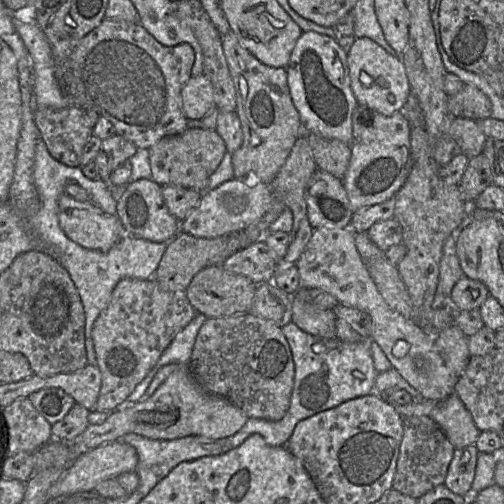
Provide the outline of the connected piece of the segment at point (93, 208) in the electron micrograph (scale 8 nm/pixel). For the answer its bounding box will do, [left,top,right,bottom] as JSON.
[58,193,125,252]

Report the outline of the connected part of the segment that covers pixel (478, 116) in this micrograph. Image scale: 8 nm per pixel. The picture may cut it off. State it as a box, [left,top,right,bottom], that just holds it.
[447,84,491,120]

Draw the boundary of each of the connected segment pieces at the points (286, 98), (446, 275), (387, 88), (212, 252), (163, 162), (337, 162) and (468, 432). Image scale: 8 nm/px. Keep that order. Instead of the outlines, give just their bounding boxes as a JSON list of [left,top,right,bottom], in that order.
[[221,31,304,185],[435,234,464,302],[347,37,410,116],[153,230,250,292],[149,129,227,193],[306,133,350,180],[430,392,481,449]]

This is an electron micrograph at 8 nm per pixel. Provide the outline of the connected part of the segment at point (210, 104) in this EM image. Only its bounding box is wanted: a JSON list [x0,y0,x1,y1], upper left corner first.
[181,75,216,120]

